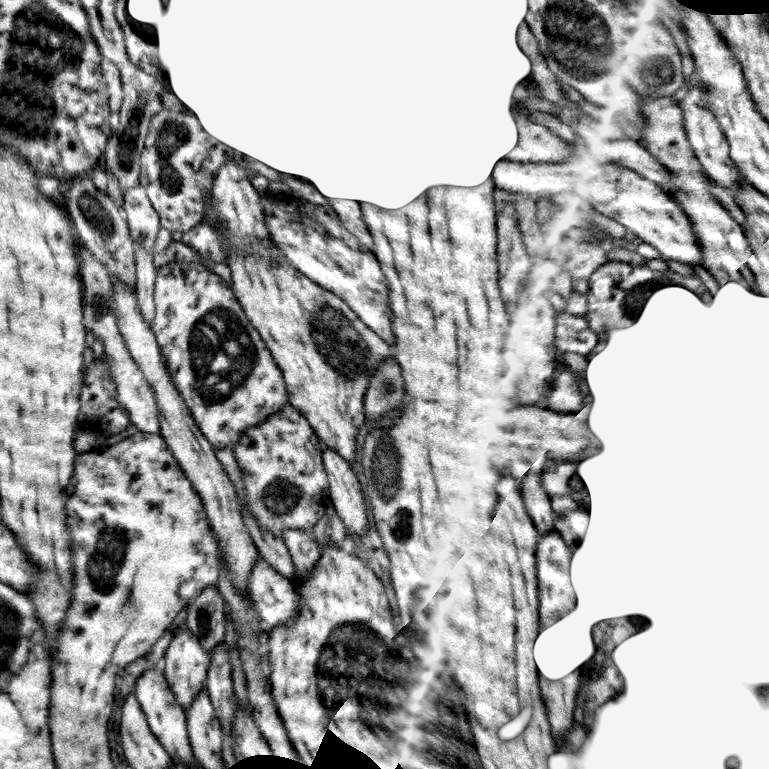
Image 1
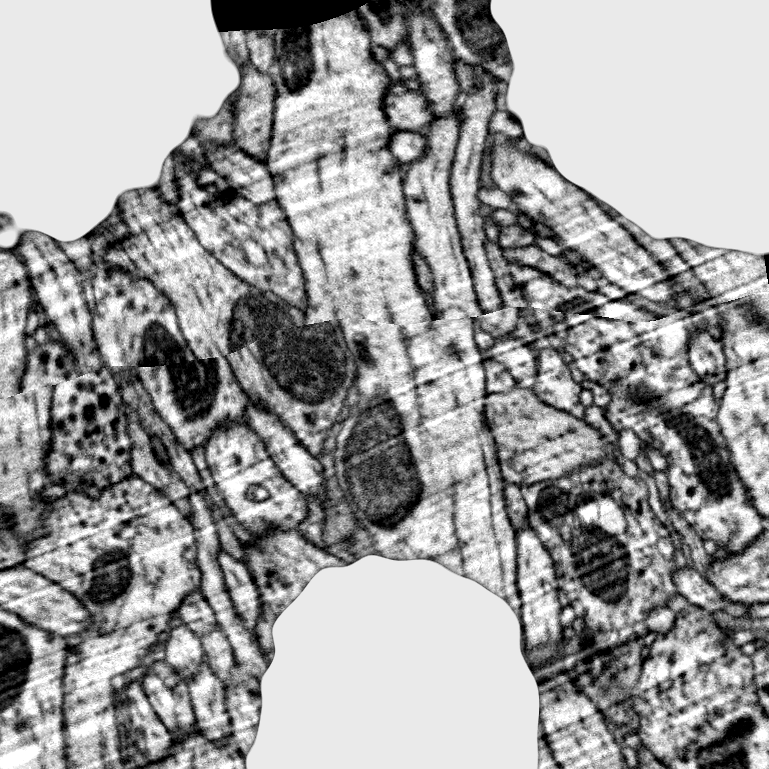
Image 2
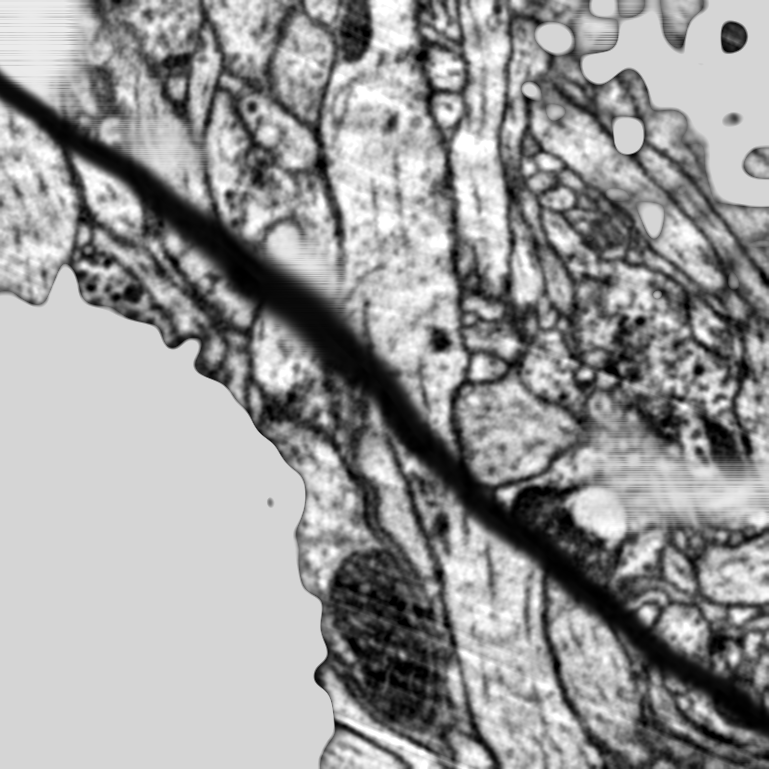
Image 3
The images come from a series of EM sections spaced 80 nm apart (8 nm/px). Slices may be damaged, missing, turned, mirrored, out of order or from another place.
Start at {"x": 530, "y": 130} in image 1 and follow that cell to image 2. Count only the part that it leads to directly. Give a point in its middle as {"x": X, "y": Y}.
{"x": 407, "y": 110}

